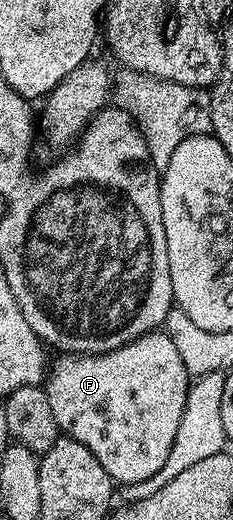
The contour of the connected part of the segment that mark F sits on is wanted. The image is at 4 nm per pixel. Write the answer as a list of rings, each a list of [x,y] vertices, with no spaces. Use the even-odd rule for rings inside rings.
[[[154,331],[144,333],[110,353],[61,355],[58,358],[54,365],[52,362],[43,382],[58,430],[83,443],[118,486],[151,479],[151,475],[167,463],[167,455],[171,455],[171,443],[175,443],[175,435],[179,435],[179,423],[191,396],[191,374],[172,339],[165,331]]]

